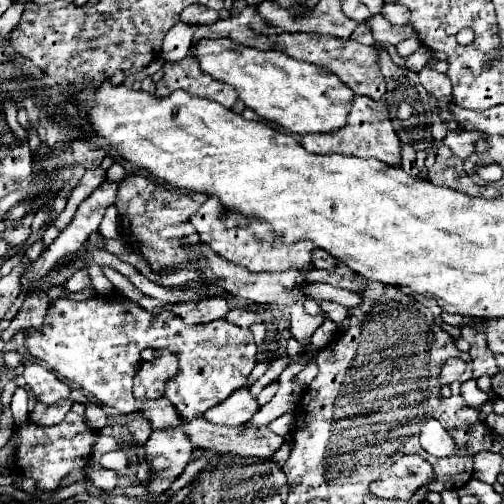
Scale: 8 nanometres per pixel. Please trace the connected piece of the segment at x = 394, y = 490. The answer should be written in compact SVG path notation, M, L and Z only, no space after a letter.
M403 455L369 485L369 491L375 497L409 501L419 487L431 481L435 481L435 471L423 457Z

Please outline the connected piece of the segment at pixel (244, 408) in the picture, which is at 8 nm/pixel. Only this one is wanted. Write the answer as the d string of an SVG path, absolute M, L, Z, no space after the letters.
M247 387L235 391L227 401L211 407L207 411L207 419L217 425L245 425L253 419L253 415L261 409L257 399L249 393Z

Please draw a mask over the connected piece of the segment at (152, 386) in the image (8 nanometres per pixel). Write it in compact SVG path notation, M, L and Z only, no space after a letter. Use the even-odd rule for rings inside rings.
M155 351L153 361L145 361L135 375L133 395L135 399L161 399L165 393L165 383L173 379L179 371L179 359L171 351Z

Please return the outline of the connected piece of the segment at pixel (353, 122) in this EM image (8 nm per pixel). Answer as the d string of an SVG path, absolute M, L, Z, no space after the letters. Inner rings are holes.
M355 97L347 127L337 131L337 135L307 135L301 137L301 145L315 155L355 155L355 157L375 157L391 167L401 167L401 141L393 129L389 109L385 101L373 101L369 97Z

